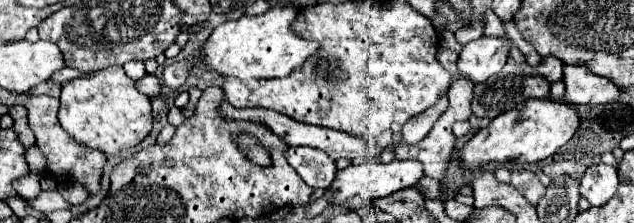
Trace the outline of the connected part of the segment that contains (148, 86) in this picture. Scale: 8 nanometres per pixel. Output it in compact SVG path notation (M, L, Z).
M144 75L142 79L136 81L136 87L138 87L138 91L142 91L142 93L144 93L146 97L150 97L150 99L162 93L162 91L160 91L160 79L154 77L154 75Z

